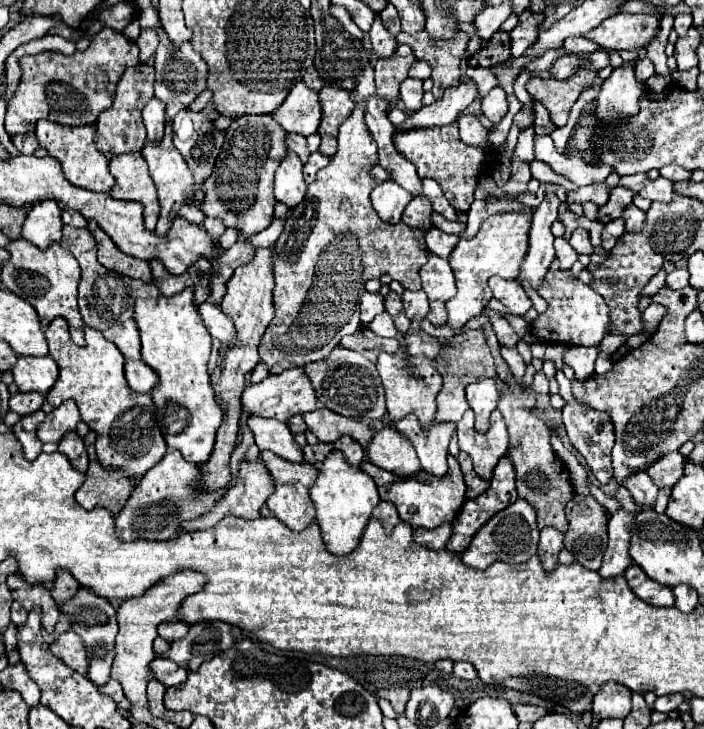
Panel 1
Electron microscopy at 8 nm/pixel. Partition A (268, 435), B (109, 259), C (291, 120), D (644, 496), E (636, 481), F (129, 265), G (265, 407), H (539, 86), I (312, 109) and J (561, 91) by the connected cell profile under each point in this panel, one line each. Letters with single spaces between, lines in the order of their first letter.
A
B F
C I
D E
G
H J

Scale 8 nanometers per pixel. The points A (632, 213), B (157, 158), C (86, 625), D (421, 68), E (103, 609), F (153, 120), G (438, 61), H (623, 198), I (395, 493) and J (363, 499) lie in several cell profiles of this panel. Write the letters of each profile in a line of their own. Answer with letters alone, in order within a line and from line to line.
A
B
C E
D
F
G
H
I
J

